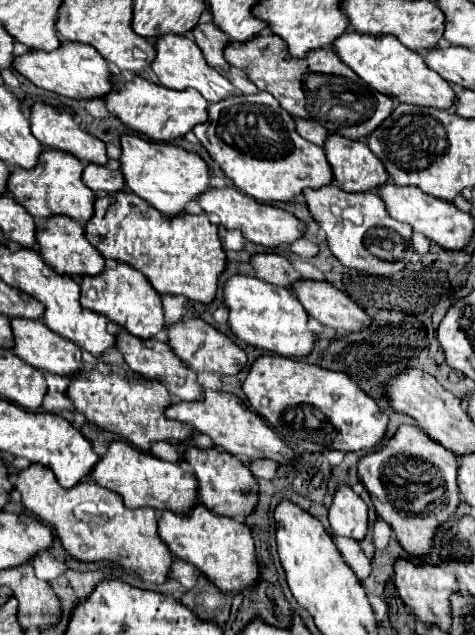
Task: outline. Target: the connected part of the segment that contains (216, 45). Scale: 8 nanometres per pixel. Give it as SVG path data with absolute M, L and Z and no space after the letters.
M208 23L208 25L198 25L192 31L192 37L194 37L196 45L202 49L208 65L228 71L228 63L222 53L224 53L224 47L230 43L230 37L224 31L216 29L212 23Z

